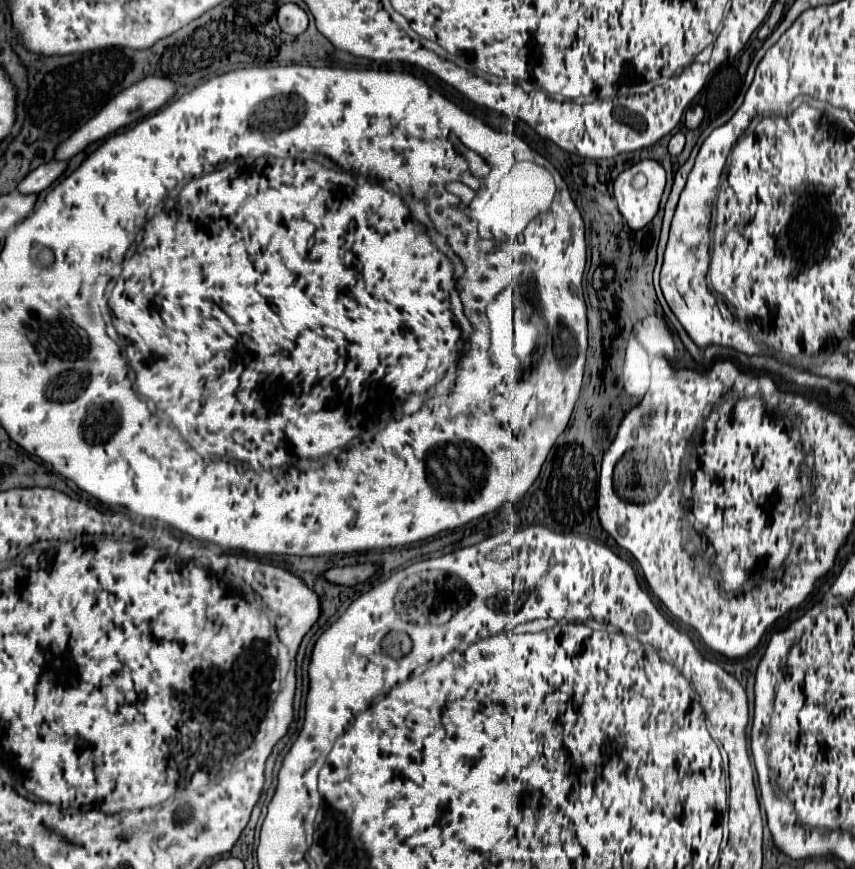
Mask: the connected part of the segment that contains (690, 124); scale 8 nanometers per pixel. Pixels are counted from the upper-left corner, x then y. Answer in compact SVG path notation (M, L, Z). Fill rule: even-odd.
M699 105L689 107L689 111L687 111L687 115L685 115L685 125L687 125L687 129L697 129L701 121L703 121L703 107L699 107Z

